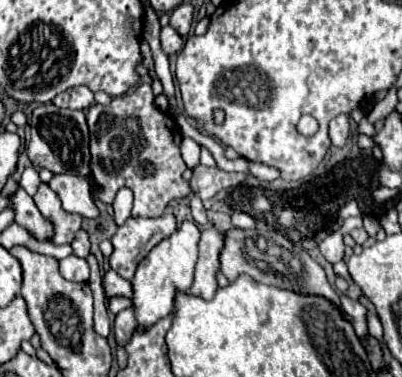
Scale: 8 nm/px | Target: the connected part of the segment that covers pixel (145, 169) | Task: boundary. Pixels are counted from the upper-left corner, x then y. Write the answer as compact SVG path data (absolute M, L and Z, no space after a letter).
M141 83L129 95L113 97L105 107L89 107L87 123L91 131L91 177L99 187L95 195L103 203L113 203L117 189L129 187L135 193L133 217L159 217L171 199L191 193L189 183L181 177L187 165L179 153L179 125L153 105L149 83Z

